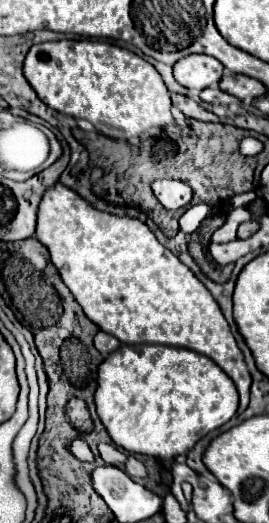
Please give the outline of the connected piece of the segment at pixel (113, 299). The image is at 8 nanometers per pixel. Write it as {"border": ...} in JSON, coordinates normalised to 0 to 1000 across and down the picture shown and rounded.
{"border":[[[216,348],[164,367],[164,379],[141,394],[134,455],[178,474],[186,493],[216,512],[238,543],[275,562],[283,577],[305,585],[312,600],[349,620],[364,620],[372,631],[431,642],[454,658],[617,658],[699,665],[773,681],[870,727],[892,750],[885,788],[900,792],[922,780],[937,719],[914,704],[907,677],[885,665],[877,646],[862,642],[810,577],[788,570],[773,551],[706,520],[706,512],[684,509],[625,474],[610,474],[580,459],[580,451],[543,428],[506,417],[439,417],[372,405],[283,367]]]}

